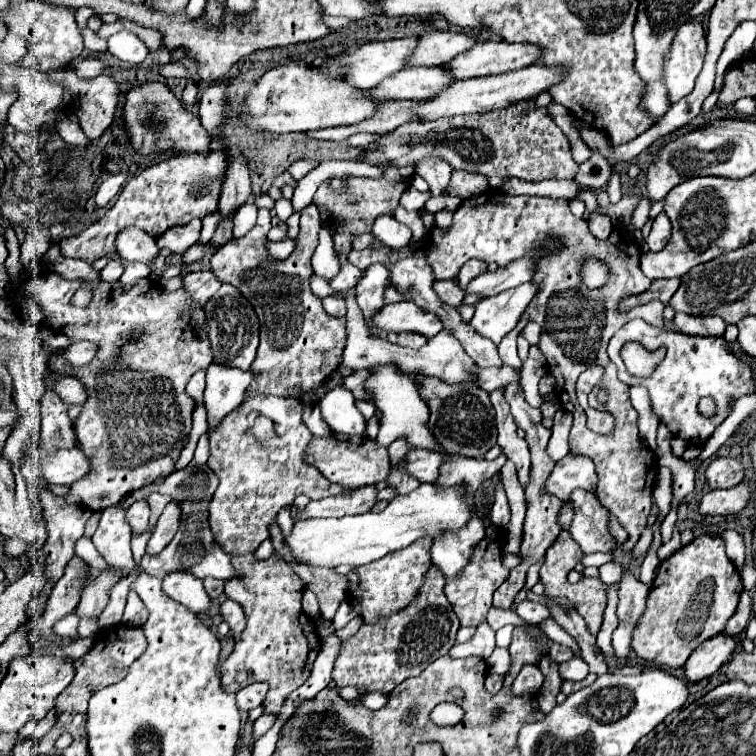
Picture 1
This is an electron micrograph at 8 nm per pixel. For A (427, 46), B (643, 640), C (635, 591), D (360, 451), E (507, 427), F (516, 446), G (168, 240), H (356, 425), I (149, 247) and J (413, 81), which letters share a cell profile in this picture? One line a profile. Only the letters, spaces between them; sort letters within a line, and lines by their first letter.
A
B
C
D
E F
G
H
I
J

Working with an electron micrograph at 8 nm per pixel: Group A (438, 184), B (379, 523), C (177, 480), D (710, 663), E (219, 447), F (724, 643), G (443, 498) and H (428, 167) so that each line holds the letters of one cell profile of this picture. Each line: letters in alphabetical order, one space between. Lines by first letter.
A H
B G
C
D F
E

